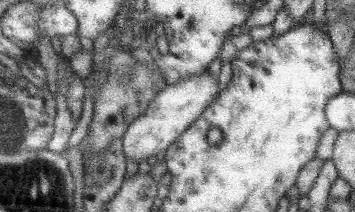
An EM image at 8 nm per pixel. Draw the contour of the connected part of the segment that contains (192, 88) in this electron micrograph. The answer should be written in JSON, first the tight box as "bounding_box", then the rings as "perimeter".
{"bounding_box":[123,72,220,163],"perimeter":[[[209,72],[191,76],[178,84],[168,85],[160,94],[159,98],[152,102],[146,114],[140,115],[135,120],[130,130],[123,138],[128,158],[136,163],[148,161],[152,156],[158,156],[160,152],[168,150],[168,147],[180,138],[180,135],[199,118],[200,114],[215,102],[220,96],[218,77],[211,76]]]}

